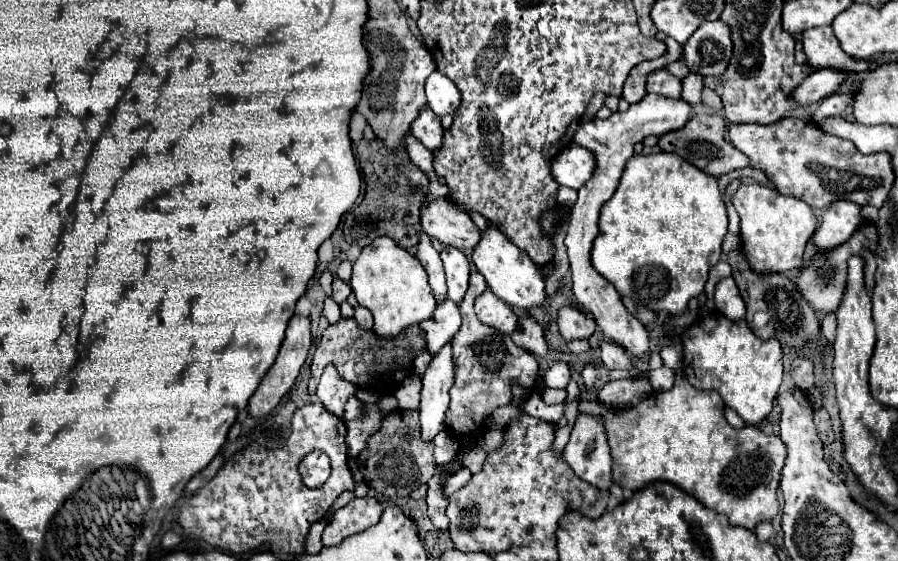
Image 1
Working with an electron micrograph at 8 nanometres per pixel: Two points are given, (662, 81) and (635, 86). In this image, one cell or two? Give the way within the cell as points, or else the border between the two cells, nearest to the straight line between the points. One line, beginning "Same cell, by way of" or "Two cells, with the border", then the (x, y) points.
Two cells, with the border (646, 93), (645, 86), (649, 74), (652, 74), (655, 70), (663, 69), (664, 67), (666, 67)

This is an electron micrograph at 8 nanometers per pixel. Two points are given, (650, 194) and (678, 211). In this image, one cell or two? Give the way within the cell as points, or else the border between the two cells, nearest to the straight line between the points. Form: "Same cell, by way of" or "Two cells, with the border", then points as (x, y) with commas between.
Same cell, by way of (651, 204), (664, 212)

